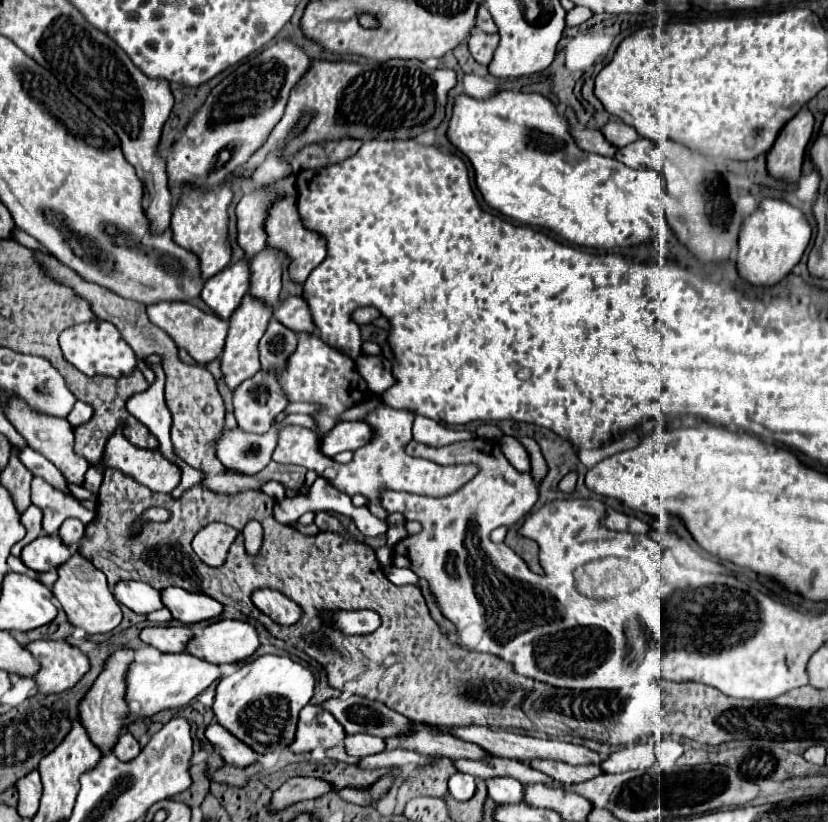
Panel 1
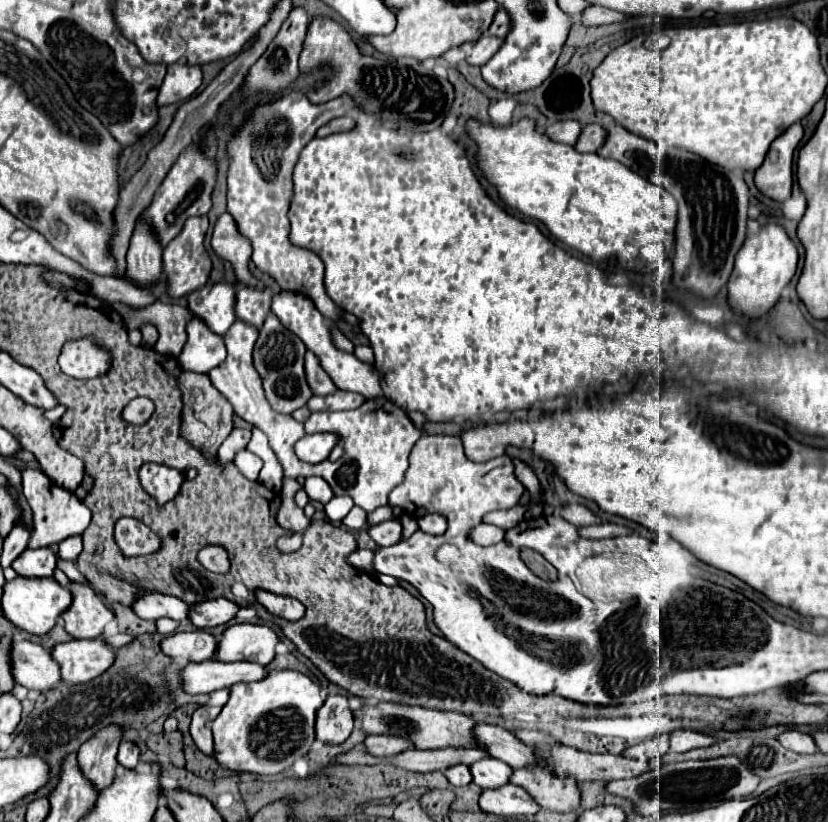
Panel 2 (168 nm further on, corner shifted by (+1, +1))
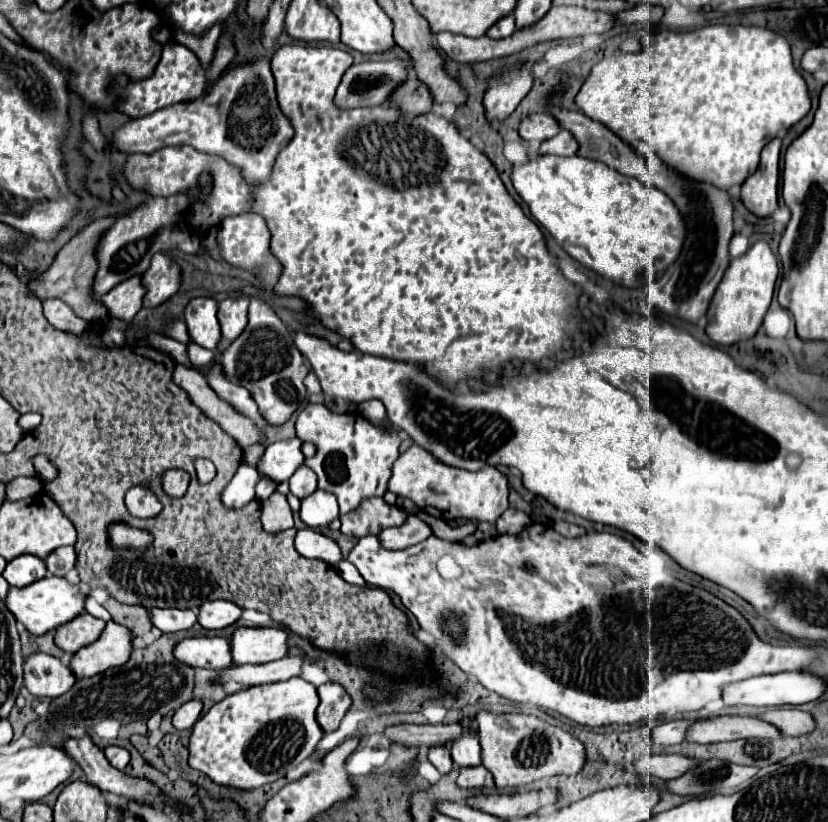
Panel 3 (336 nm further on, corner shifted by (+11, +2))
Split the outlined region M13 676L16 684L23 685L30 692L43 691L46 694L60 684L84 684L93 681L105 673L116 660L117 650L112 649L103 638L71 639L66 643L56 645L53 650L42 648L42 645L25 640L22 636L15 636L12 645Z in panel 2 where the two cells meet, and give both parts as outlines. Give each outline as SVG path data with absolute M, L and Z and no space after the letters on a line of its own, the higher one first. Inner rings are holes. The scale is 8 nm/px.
M17 635L12 645L11 654L13 657L13 676L16 684L23 685L30 692L34 692L33 689L36 689L36 691L43 691L42 694L46 694L49 690L53 690L63 683L60 665L53 659L51 651L42 648L42 645L32 643Z
M103 638L71 639L56 645L52 657L60 665L63 683L84 684L105 673L116 660L117 650Z

